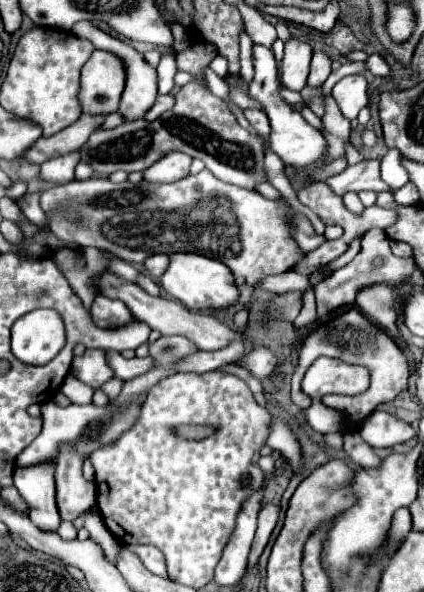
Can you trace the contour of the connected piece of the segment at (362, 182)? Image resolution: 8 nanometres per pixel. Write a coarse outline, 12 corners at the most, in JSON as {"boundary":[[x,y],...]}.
{"boundary":[[363,160],[327,178],[339,196],[349,191],[391,192],[379,160]]}

